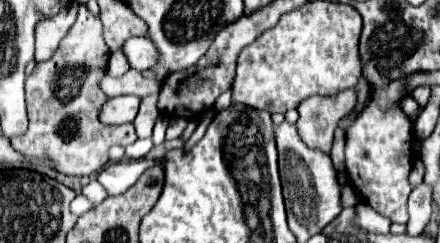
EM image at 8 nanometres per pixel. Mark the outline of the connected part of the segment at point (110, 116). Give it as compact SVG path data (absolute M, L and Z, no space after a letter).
M118 96L104 104L100 118L106 124L132 122L138 108L140 108L140 96Z

